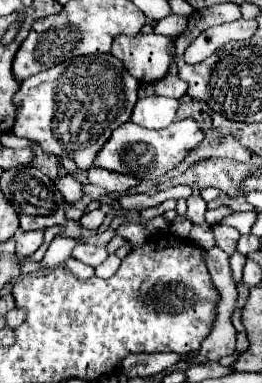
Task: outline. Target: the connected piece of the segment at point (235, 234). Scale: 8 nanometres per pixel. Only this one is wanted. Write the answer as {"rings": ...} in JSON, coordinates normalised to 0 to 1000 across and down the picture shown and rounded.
{"rings":[[[821,587],[813,603],[821,603],[828,640],[851,645],[882,666],[905,650],[905,629],[912,629],[920,608],[897,593],[866,593],[866,587]]]}

